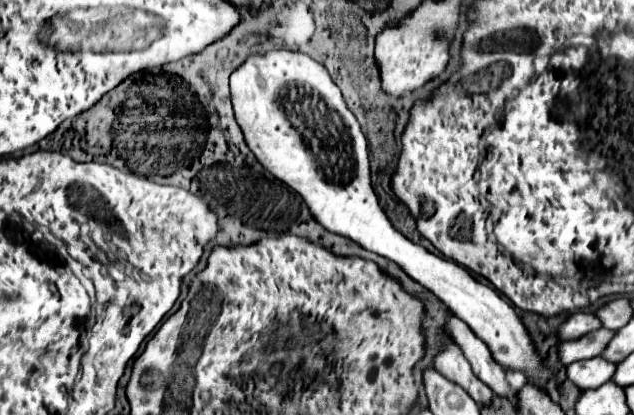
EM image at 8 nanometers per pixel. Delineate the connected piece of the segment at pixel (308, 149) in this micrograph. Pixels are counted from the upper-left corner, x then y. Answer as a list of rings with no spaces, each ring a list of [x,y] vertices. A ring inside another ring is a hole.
[[[293,51],[251,55],[231,75],[231,103],[253,155],[267,171],[303,197],[311,215],[315,215],[327,231],[349,237],[363,249],[383,255],[403,267],[407,275],[433,291],[479,339],[483,339],[493,359],[503,369],[525,373],[527,381],[543,391],[551,387],[559,389],[557,375],[543,365],[527,327],[495,289],[477,283],[461,265],[411,243],[391,225],[371,187],[369,151],[359,121],[347,109],[341,89],[321,63]]]

